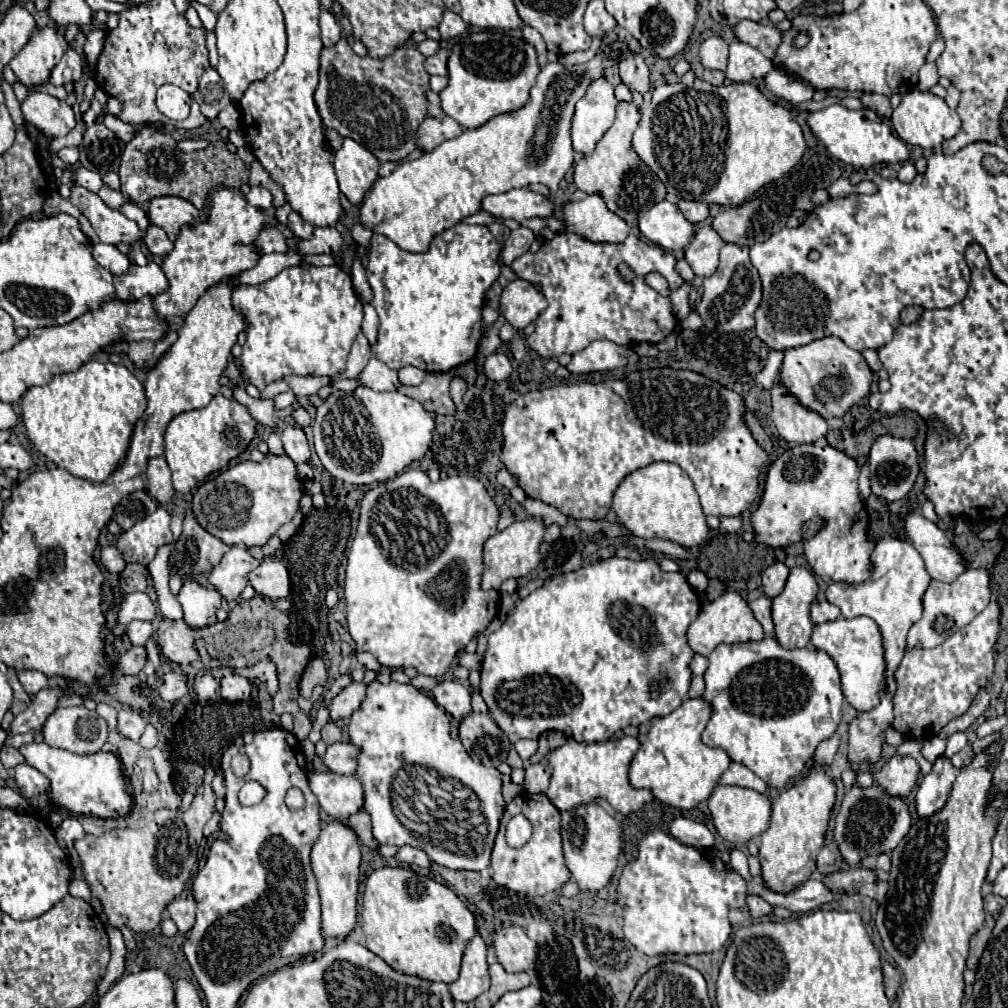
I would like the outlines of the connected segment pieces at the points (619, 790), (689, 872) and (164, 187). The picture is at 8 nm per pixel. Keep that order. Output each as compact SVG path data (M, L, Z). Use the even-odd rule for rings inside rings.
M624 736L620 740L606 740L606 742L592 742L592 744L568 740L564 746L552 750L550 754L552 778L546 796L560 812L570 810L572 806L578 804L588 804L594 798L608 800L610 806L622 814L640 810L640 806L650 802L654 796L646 788L632 788L628 780L628 768L638 748L640 742L634 736Z
M650 832L640 842L640 854L634 862L626 864L618 880L618 902L626 906L624 912L624 936L644 954L700 954L720 950L732 928L728 912L746 904L744 878L730 872L716 870L710 860L696 848L680 844L676 838L664 832Z
M142 128L122 152L120 180L122 196L132 198L136 204L148 202L156 196L180 196L192 202L198 210L206 208L210 192L218 188L240 188L248 182L248 168L238 156L232 154L222 140L210 142L206 150L186 154L178 150L176 140L170 134L164 134L156 128Z

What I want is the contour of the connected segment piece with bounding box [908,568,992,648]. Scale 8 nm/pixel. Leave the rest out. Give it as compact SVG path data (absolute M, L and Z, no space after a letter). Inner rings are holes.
M970 568L952 584L932 580L922 598L924 614L918 622L912 624L912 628L908 632L908 648L918 648L918 646L934 648L934 646L942 644L954 632L964 628L966 624L970 624L988 606L990 596L992 596L992 586L990 586L990 576L986 570Z

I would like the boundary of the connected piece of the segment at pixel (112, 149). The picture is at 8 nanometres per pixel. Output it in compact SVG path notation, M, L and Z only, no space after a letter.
M94 124L84 132L84 140L80 144L80 166L96 170L102 176L112 170L118 172L120 152L116 134L104 124Z

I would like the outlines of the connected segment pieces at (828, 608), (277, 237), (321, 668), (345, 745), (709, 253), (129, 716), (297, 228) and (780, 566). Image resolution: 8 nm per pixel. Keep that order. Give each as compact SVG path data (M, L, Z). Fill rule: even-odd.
M814 602L812 608L810 608L810 616L812 616L812 622L814 624L822 624L822 622L830 622L830 620L836 620L840 616L840 608L830 604L830 602Z
M266 226L260 230L254 246L260 250L260 254L272 254L272 252L286 252L288 250L288 244L286 244L286 238L282 236L282 232L274 226Z
M314 658L306 666L306 670L302 674L302 682L300 682L300 694L308 698L314 690L314 686L318 686L318 684L320 686L328 684L328 670L326 670L326 664L322 658Z
M336 742L328 746L324 754L324 764L336 774L350 776L350 774L356 774L358 754L360 754L360 748L354 746L352 742Z
M710 224L700 226L692 242L684 250L686 260L692 266L694 274L702 278L706 278L708 274L714 274L718 266L718 252L722 246L724 246L724 240L718 236L718 232Z
M124 708L124 710L120 710L120 714L118 714L118 732L120 732L122 736L126 736L126 738L138 740L138 738L142 736L146 724L148 724L146 718L144 718L140 712L132 710L132 708Z
M290 212L288 228L294 232L296 238L304 238L304 240L312 238L312 234L314 234L314 226L308 224L306 220L302 220L302 216L298 212Z
M774 562L772 566L768 566L762 572L762 586L768 598L774 598L776 594L780 594L780 590L784 590L784 582L788 578L788 568L784 562Z

